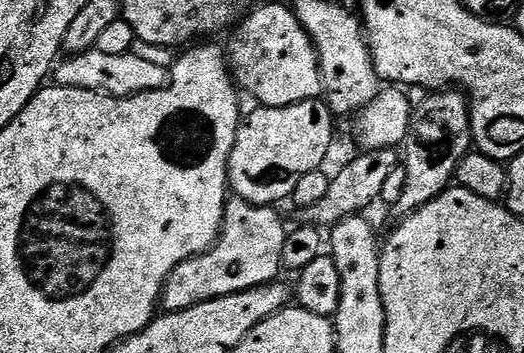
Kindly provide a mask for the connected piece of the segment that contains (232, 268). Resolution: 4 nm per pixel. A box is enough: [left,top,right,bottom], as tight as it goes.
[160,197,287,312]

